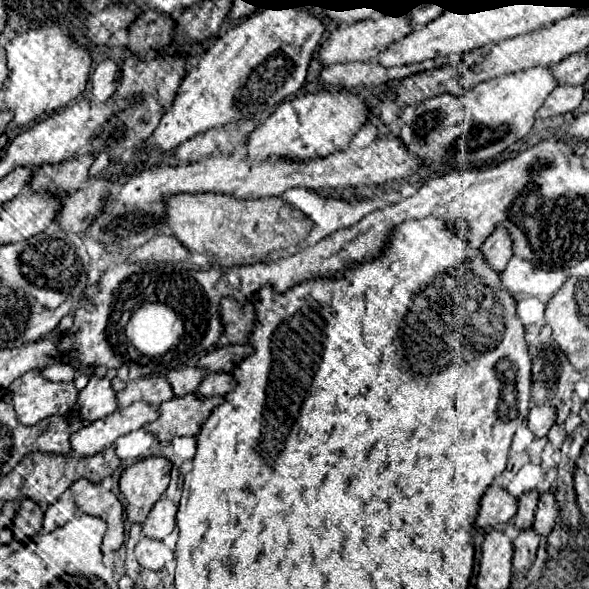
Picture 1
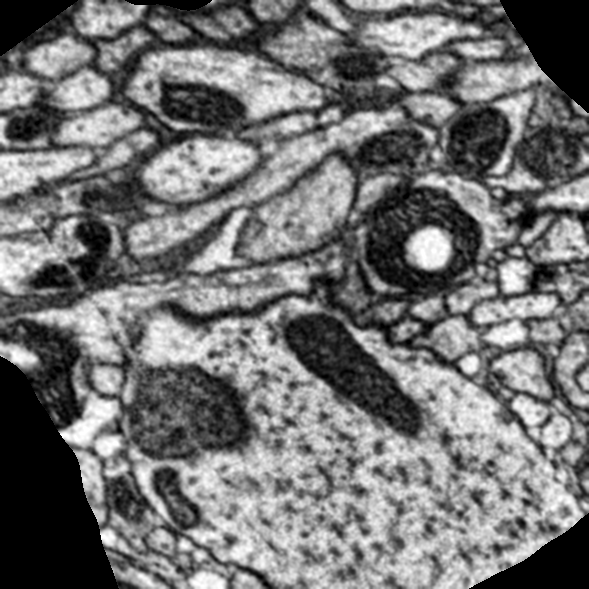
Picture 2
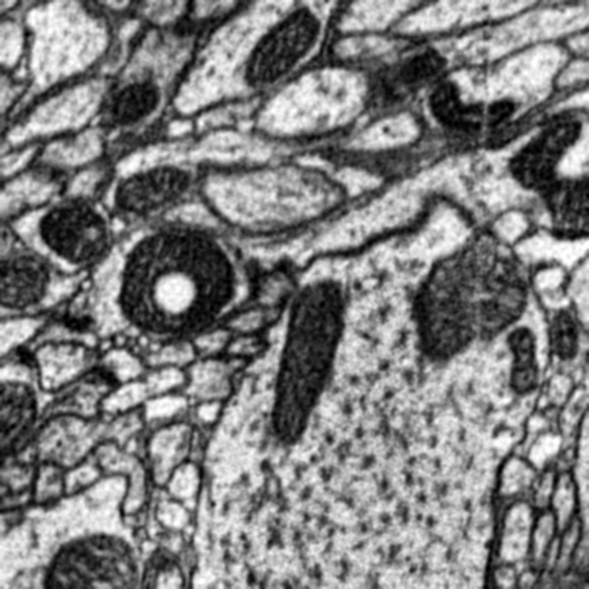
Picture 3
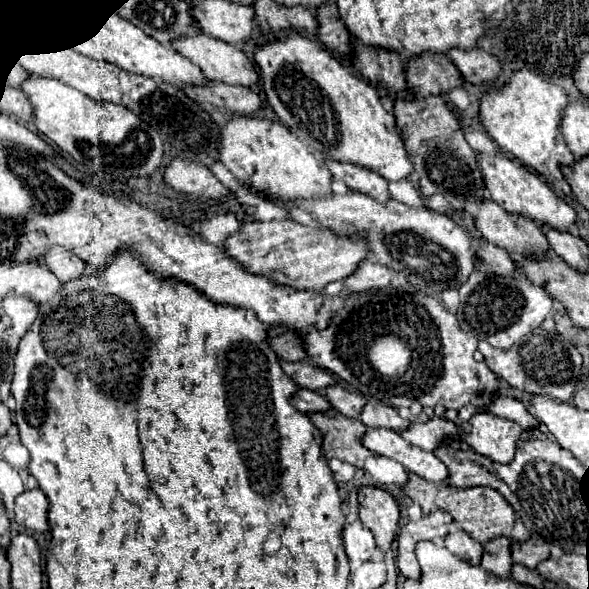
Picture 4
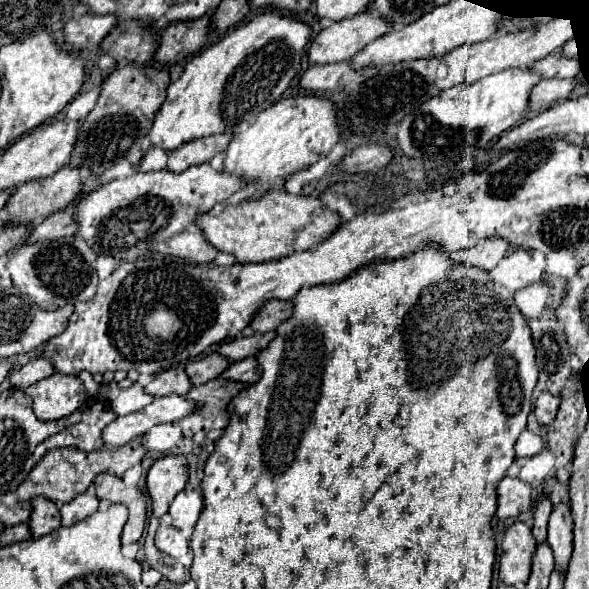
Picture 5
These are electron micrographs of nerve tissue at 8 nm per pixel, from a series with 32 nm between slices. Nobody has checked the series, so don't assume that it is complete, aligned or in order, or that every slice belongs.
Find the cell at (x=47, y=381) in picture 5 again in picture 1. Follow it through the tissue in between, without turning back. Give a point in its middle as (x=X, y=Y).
(x=35, y=399)

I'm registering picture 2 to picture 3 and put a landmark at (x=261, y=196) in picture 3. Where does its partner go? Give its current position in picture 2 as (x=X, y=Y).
(x=303, y=216)

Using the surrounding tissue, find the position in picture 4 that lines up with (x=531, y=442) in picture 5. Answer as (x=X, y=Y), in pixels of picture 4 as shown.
(x=14, y=454)

